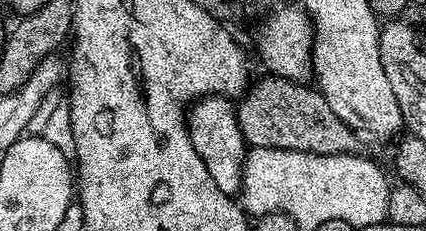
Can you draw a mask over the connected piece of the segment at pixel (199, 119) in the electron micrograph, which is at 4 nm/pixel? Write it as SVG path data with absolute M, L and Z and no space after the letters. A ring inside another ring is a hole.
M208 94L206 98L192 101L185 114L187 131L191 133L191 143L193 148L197 148L197 156L201 156L205 168L209 168L209 176L213 176L217 188L232 196L238 195L243 187L243 162L249 149L243 139L236 110L236 103L230 97Z

